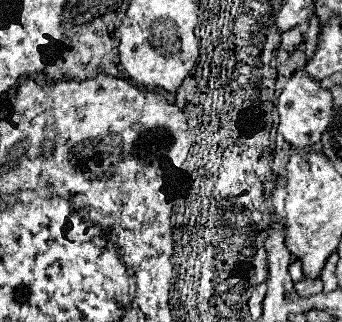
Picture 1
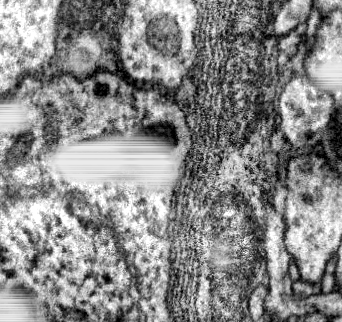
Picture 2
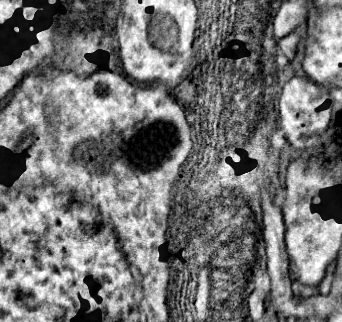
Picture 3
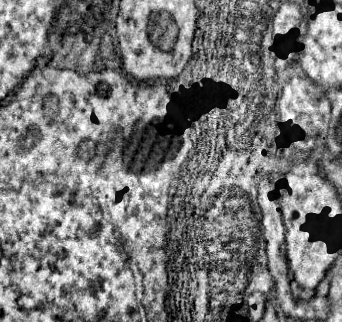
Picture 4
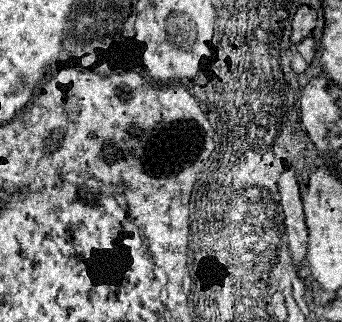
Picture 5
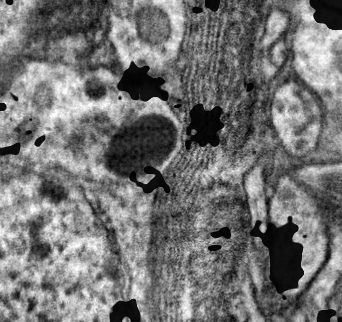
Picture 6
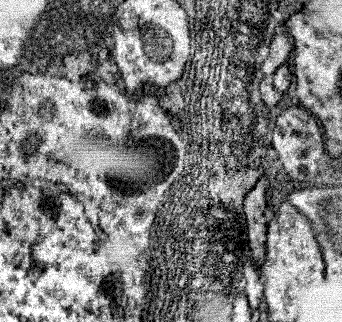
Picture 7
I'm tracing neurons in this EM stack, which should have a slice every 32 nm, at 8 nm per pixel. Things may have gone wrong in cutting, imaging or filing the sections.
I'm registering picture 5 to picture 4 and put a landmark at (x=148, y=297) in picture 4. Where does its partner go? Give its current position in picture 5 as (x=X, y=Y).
(x=173, y=299)

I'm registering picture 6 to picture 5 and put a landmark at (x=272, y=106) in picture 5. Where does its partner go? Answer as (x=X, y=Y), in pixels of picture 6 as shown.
(x=242, y=107)

